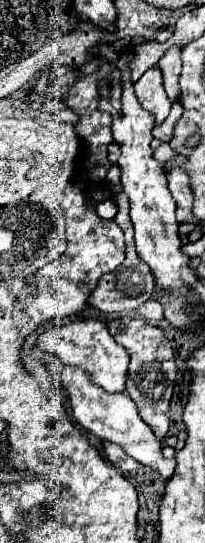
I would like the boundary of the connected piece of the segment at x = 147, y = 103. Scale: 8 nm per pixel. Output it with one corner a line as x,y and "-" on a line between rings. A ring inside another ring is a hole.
151,67
141,75
141,79
135,83
135,93
137,93
137,99
141,101
141,105
147,111
155,113
157,123
163,123
167,119
171,101
165,95
163,77
157,67

